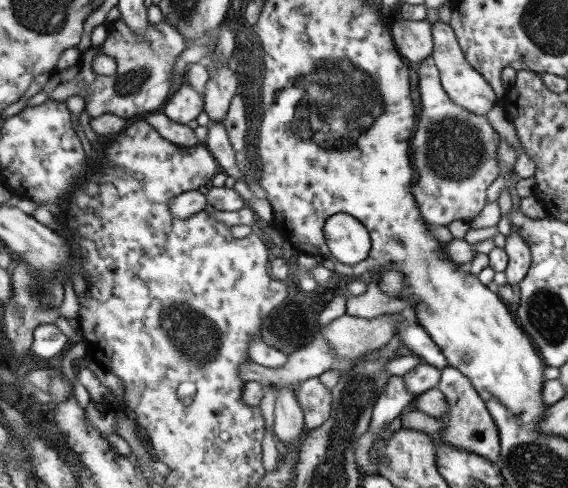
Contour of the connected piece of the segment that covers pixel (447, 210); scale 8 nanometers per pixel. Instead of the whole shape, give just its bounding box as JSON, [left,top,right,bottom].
[411,55,501,225]

